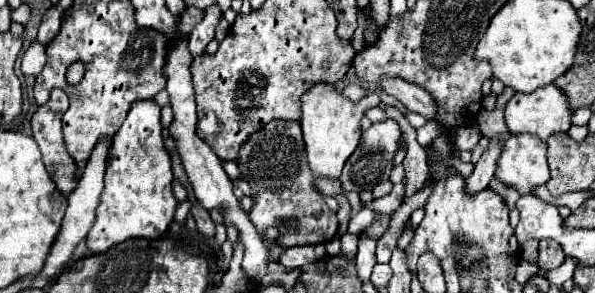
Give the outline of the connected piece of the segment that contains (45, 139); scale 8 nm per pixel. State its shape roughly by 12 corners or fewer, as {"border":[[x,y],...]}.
{"border":[[64,90],[32,114],[32,136],[56,188],[76,188],[76,164],[68,154],[60,114]]}

